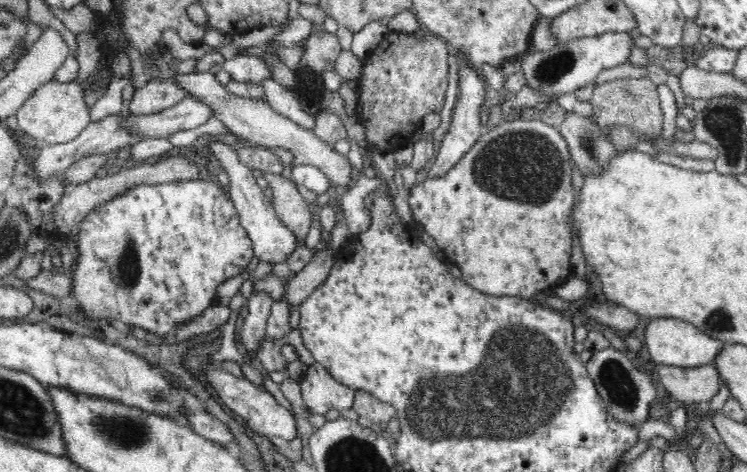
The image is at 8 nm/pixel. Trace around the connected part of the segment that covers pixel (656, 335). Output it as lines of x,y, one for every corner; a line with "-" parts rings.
654,318
645,328
645,342
651,356
652,367
670,365
694,368
713,364
713,359
724,343
710,338
691,322
676,318

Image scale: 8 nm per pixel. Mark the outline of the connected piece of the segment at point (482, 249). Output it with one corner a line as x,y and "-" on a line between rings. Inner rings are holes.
502,119
498,125
488,130
488,133
476,141
476,144
456,163
454,168
442,175
435,175
434,178
426,178
423,182
413,186
407,201
416,223
422,225
426,233
434,238
442,253
460,267
461,276
470,286
495,297
511,296
530,299
534,297
534,294
562,284
573,274
570,264
570,254
572,254
570,220
573,217
573,206
577,198
574,194
574,186
572,186
570,157
567,142
555,127
536,119
513,121

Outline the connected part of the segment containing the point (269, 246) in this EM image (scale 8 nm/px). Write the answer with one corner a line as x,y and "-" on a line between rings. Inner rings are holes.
211,140
209,147
229,176
229,196
232,196
231,199
234,201
240,222
248,232
248,238
253,244
253,256
256,256
260,262
269,262
272,265
276,262
285,262
286,258
294,252
297,240
296,237
291,236
292,231
281,223
273,207
273,201
264,195
264,191
258,186
251,169
240,162
237,151
230,144

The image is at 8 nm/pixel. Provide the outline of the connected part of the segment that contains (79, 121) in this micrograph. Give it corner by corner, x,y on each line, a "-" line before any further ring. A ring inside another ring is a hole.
54,78
38,87
30,99
17,110
19,128
42,145
62,144
74,140
88,124
90,109
84,100
84,92
75,81
59,84

